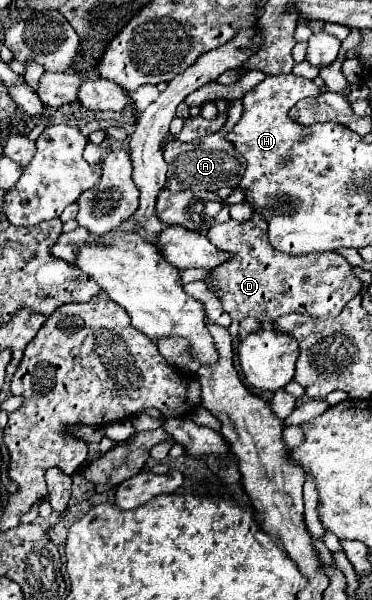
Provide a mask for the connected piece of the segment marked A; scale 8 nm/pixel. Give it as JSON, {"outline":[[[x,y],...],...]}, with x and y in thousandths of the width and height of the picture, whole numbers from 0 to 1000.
{"outline":[[[629,167],[613,180],[613,200],[597,210],[597,217],[511,240],[484,237],[484,233],[452,237],[452,247],[441,250],[441,263],[452,270],[452,313],[462,320],[478,320],[478,317],[586,320],[597,310],[634,313],[645,307],[645,297],[656,287],[656,267],[640,257],[640,250],[624,243],[624,237],[608,237],[608,223],[645,200],[645,190],[651,190],[651,167]]]}

